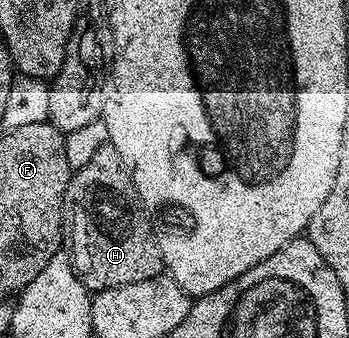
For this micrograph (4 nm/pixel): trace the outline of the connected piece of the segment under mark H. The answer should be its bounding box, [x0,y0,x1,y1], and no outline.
[66,144,165,292]

